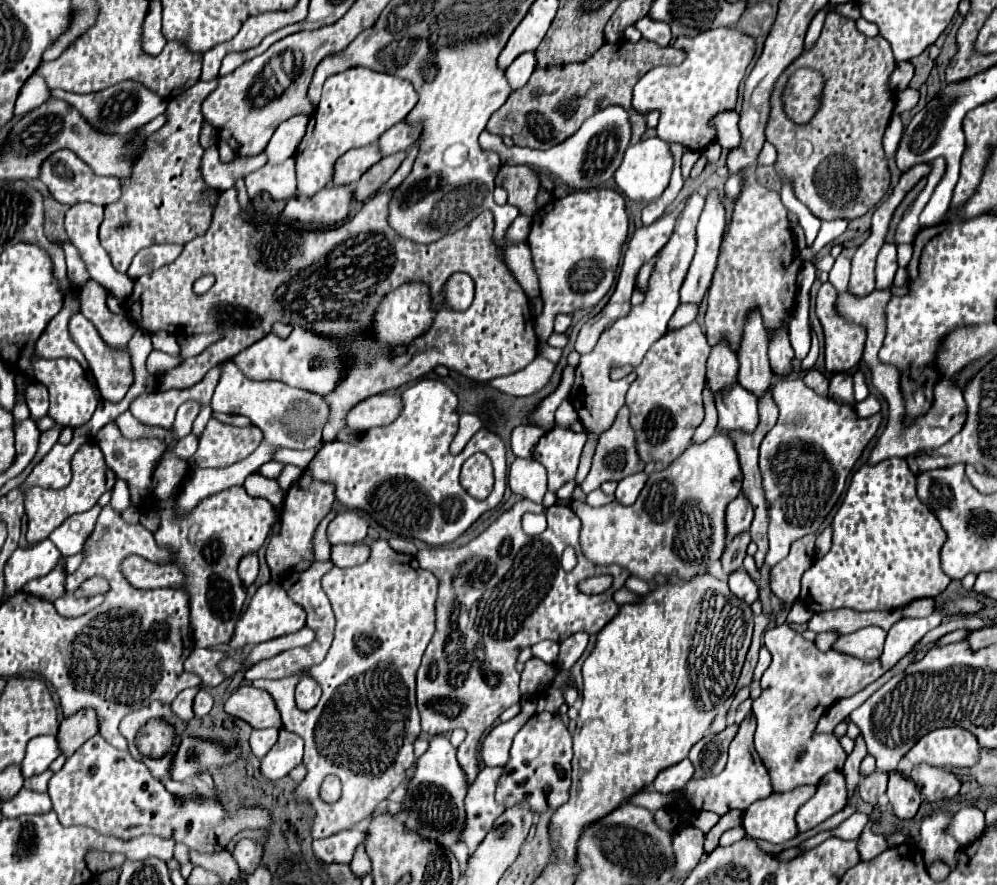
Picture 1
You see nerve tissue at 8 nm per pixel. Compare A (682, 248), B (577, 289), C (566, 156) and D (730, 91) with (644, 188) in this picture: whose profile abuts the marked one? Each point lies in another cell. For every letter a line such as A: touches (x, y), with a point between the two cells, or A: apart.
A: apart
B: touches (621, 194)
C: touches (621, 161)
D: touches (662, 139)

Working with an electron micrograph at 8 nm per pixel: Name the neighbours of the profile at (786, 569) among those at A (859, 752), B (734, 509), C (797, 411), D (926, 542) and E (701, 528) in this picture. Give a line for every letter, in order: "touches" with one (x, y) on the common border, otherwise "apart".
A: apart
B: apart
C: touches (791, 545)
D: touches (801, 579)
E: apart

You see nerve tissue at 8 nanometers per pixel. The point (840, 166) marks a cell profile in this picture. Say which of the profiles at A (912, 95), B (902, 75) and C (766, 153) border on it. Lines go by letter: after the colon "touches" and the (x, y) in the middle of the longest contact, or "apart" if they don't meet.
A: touches (893, 104)
B: touches (888, 79)
C: touches (775, 150)

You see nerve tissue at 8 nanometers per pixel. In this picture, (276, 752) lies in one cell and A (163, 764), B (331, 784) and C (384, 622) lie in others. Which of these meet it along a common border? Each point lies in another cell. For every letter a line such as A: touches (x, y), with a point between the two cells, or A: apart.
A: apart
B: apart
C: touches (299, 736)

